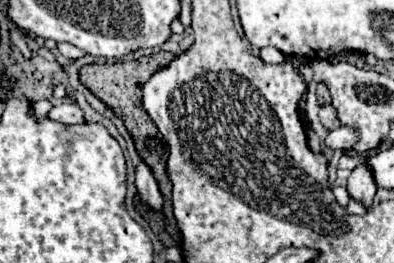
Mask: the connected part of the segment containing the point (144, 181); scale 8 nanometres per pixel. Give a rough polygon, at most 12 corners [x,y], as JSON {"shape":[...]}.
{"shape":[[139,162],[135,186],[141,200],[161,210],[159,184],[145,162]]}

